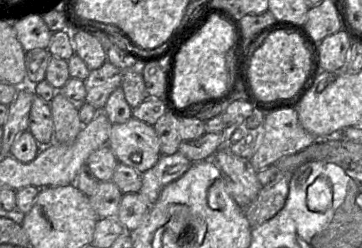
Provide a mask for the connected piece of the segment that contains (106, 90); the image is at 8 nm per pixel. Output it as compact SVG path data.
M105 62L100 68L90 71L84 80L86 97L84 102L102 111L109 96L121 86L123 69L110 62Z

